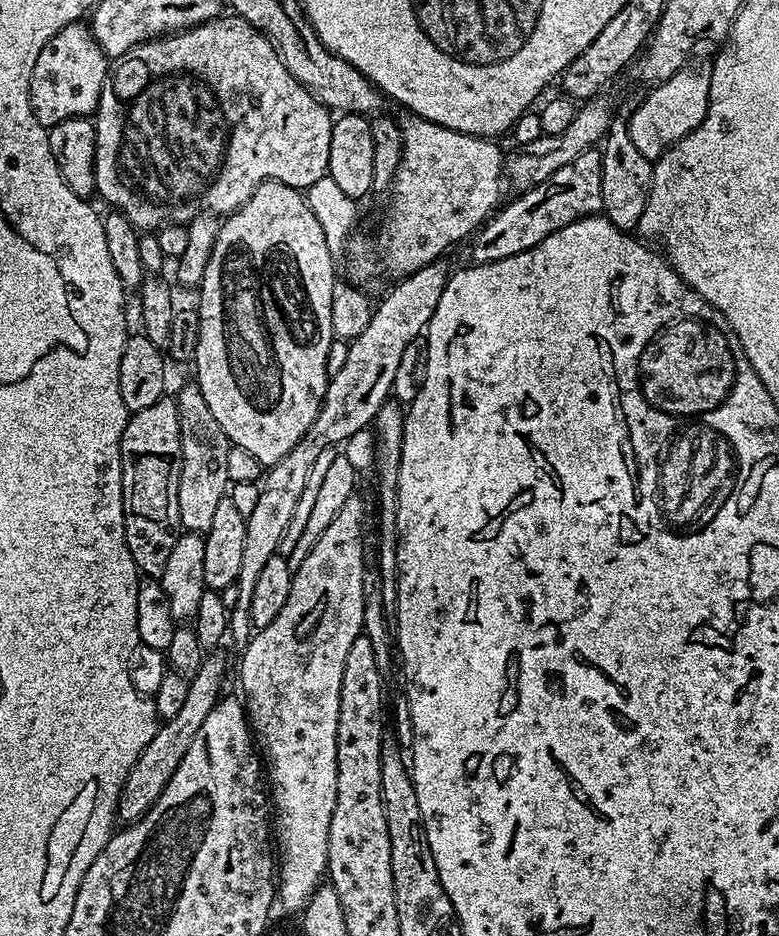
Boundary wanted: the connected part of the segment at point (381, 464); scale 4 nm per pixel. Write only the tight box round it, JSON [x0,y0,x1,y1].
[374,398,405,633]

